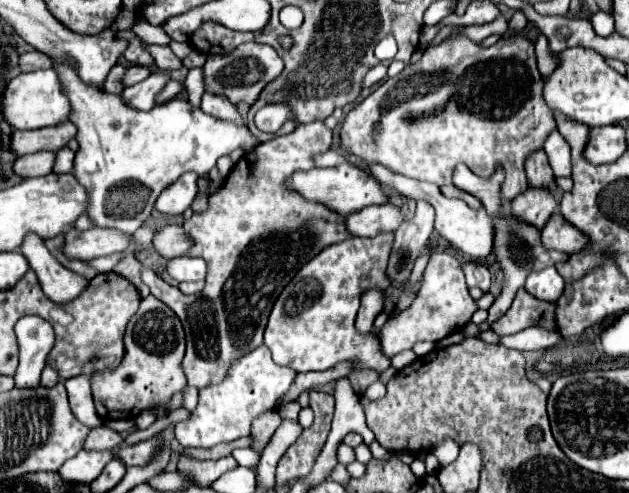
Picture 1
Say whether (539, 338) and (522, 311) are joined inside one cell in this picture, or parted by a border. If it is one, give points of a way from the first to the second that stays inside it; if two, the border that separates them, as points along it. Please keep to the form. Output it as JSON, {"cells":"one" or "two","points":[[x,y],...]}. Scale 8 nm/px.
{"cells":"two","points":[[501,336],[515,335],[516,333],[519,333],[520,331],[527,329],[528,327],[542,327],[542,329],[546,329],[546,331],[557,332]]}

